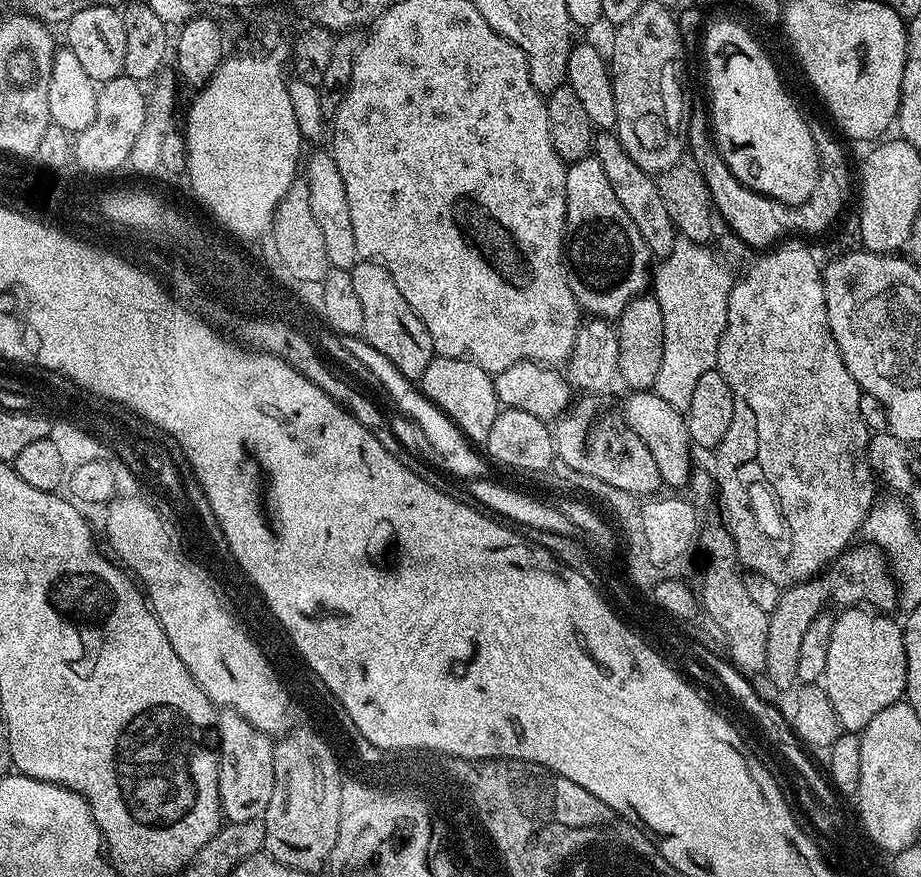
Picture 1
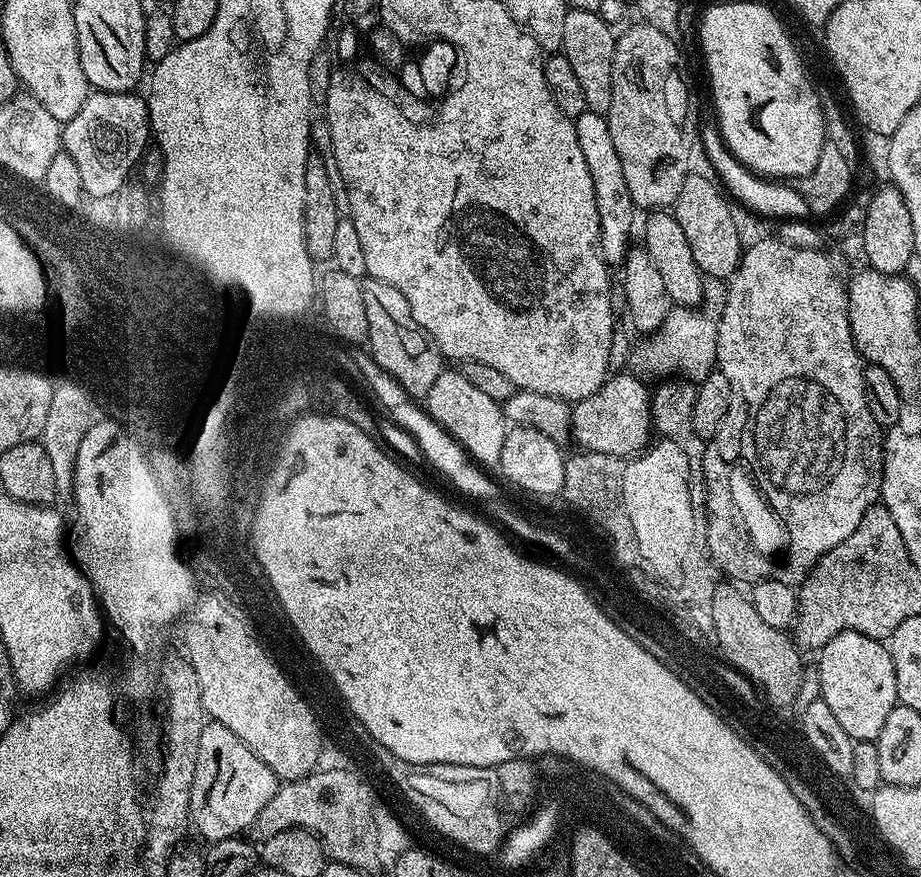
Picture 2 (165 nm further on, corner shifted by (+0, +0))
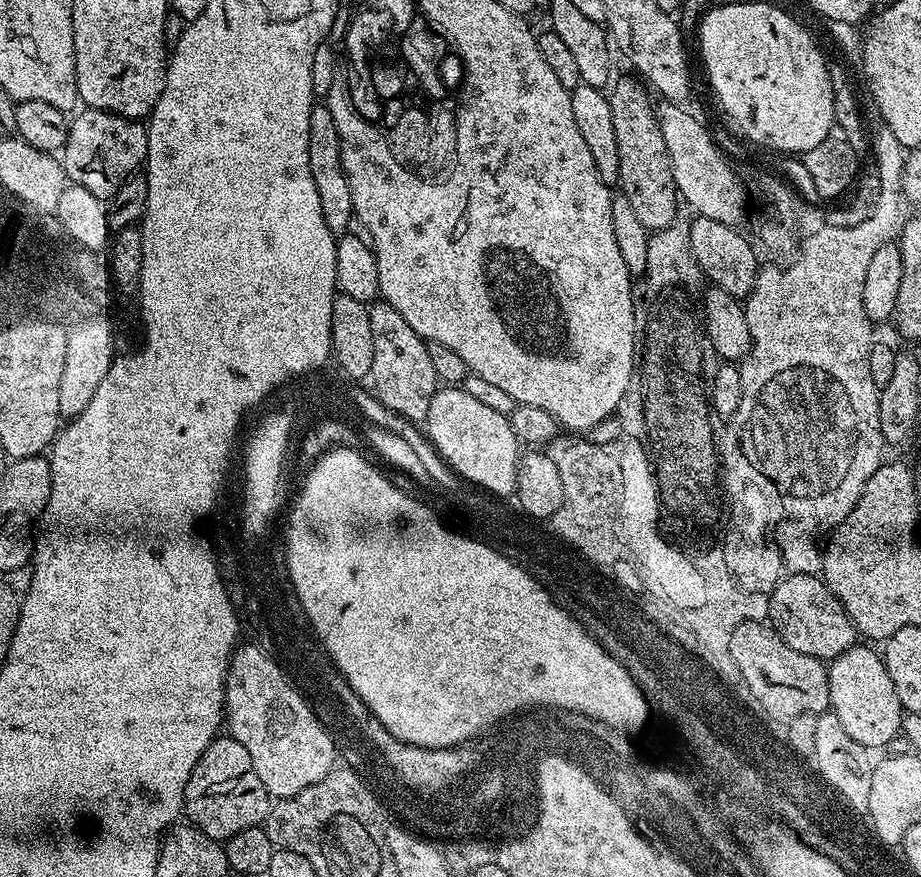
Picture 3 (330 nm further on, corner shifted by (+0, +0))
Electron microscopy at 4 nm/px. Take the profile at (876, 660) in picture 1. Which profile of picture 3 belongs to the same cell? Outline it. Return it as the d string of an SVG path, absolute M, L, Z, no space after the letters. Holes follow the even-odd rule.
M853 646L827 665L828 702L830 710L842 722L842 730L862 742L870 750L887 749L888 743L902 732L905 711L898 702L898 690L890 682L890 674L884 665L883 655L875 647Z

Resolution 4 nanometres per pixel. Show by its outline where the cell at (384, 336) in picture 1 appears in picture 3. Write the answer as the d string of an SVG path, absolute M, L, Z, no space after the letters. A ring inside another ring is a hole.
M376 302L369 307L370 334L374 334L374 366L370 377L370 388L375 396L381 400L383 406L394 414L401 415L413 422L423 422L426 410L430 410L430 398L438 391L438 381L434 374L434 366L430 363L427 343L406 323L406 318L394 310L394 306L383 302Z

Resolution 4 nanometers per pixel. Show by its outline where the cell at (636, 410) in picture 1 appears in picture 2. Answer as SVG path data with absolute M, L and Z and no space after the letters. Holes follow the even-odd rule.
M633 374L625 375L609 375L608 379L604 381L604 385L594 395L585 400L577 400L572 404L570 436L573 441L577 440L581 444L579 447L583 451L612 456L635 457L649 447L654 436L654 413L652 411L650 388L644 385L647 383L641 377Z

